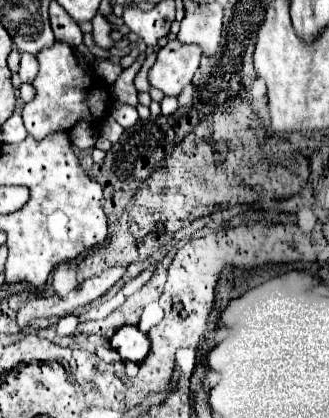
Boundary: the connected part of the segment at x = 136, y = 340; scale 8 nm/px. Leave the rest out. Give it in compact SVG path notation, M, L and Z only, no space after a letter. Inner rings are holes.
M123 326L111 338L111 348L121 356L123 362L141 364L149 354L149 338L141 334L137 326Z

